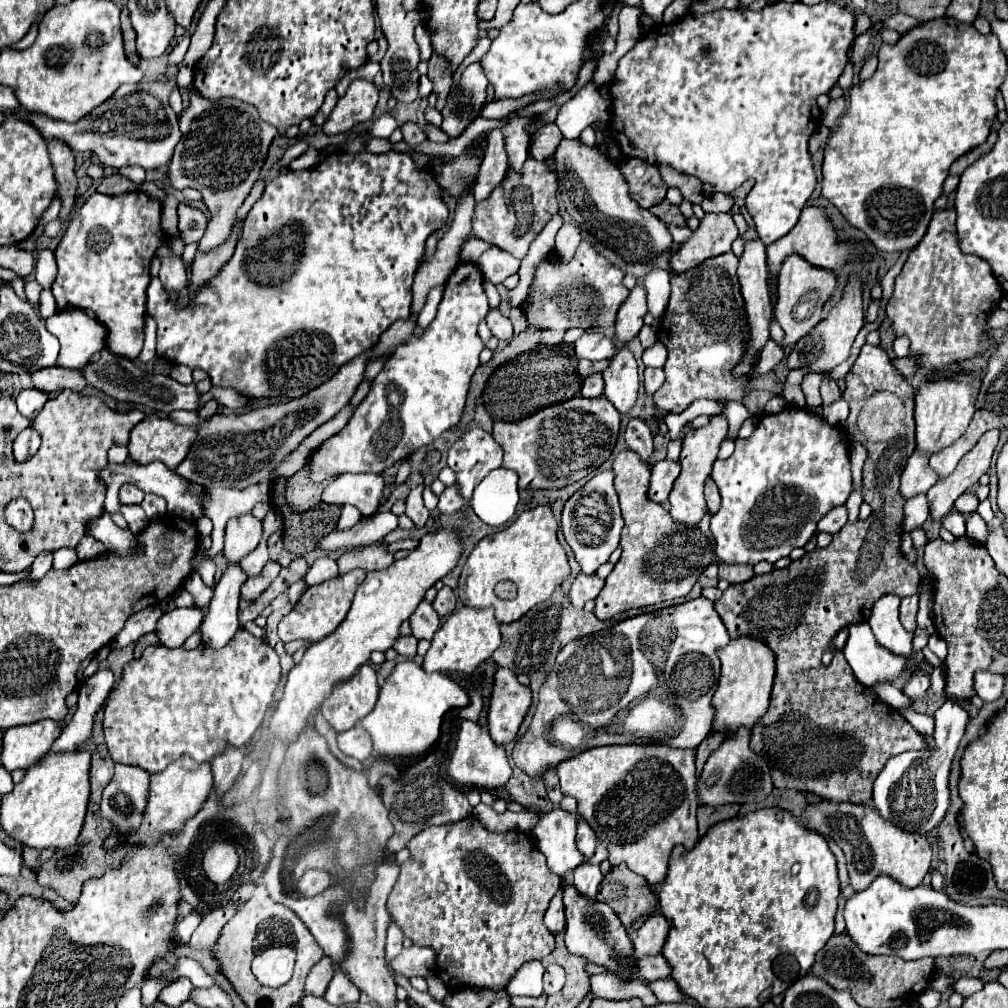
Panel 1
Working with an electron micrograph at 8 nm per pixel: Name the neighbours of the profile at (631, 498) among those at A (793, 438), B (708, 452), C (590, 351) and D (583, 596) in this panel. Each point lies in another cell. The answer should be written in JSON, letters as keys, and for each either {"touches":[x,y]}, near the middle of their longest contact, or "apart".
{"A":{"touches":[713,549]},"B":{"touches":[679,522]},"C":"apart","D":{"touches":[600,589]}}

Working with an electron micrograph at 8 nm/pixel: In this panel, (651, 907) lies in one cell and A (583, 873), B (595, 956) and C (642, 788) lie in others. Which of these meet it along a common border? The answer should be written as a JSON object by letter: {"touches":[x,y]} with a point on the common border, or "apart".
{"A":{"touches":[598,888]},"B":{"touches":[614,912]},"C":{"touches":[634,872]}}

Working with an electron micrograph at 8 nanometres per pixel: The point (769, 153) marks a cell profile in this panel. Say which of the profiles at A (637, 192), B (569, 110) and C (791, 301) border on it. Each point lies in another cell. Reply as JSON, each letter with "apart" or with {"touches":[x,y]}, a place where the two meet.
{"A":{"touches":[644,160]},"B":{"touches":[612,110]},"C":"apart"}

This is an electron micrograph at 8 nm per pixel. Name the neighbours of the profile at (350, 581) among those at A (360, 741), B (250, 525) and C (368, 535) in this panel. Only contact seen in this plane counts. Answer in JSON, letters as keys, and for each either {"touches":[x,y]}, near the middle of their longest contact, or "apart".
{"A":"apart","B":"apart","C":"apart"}

